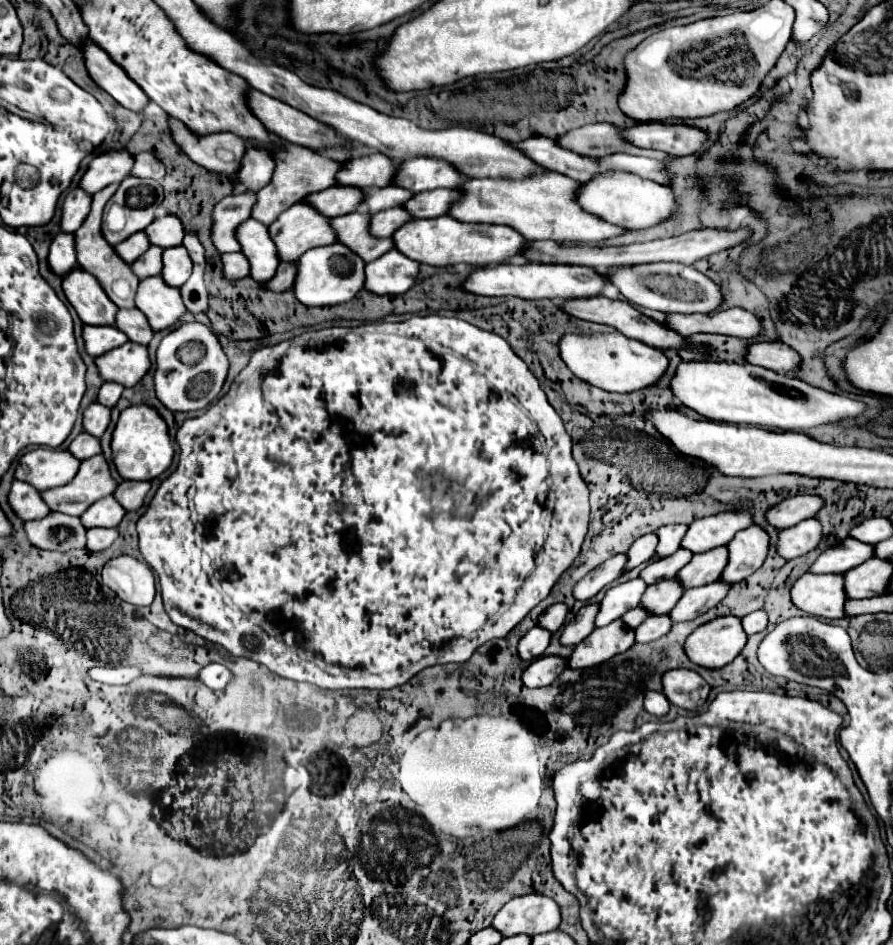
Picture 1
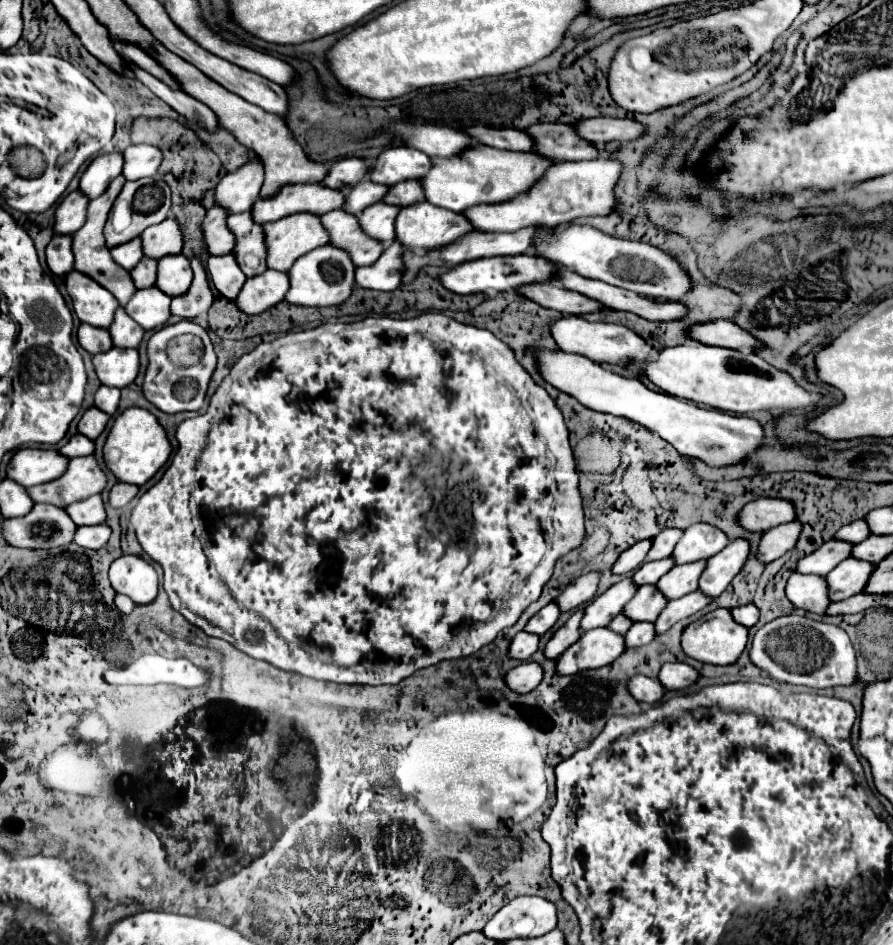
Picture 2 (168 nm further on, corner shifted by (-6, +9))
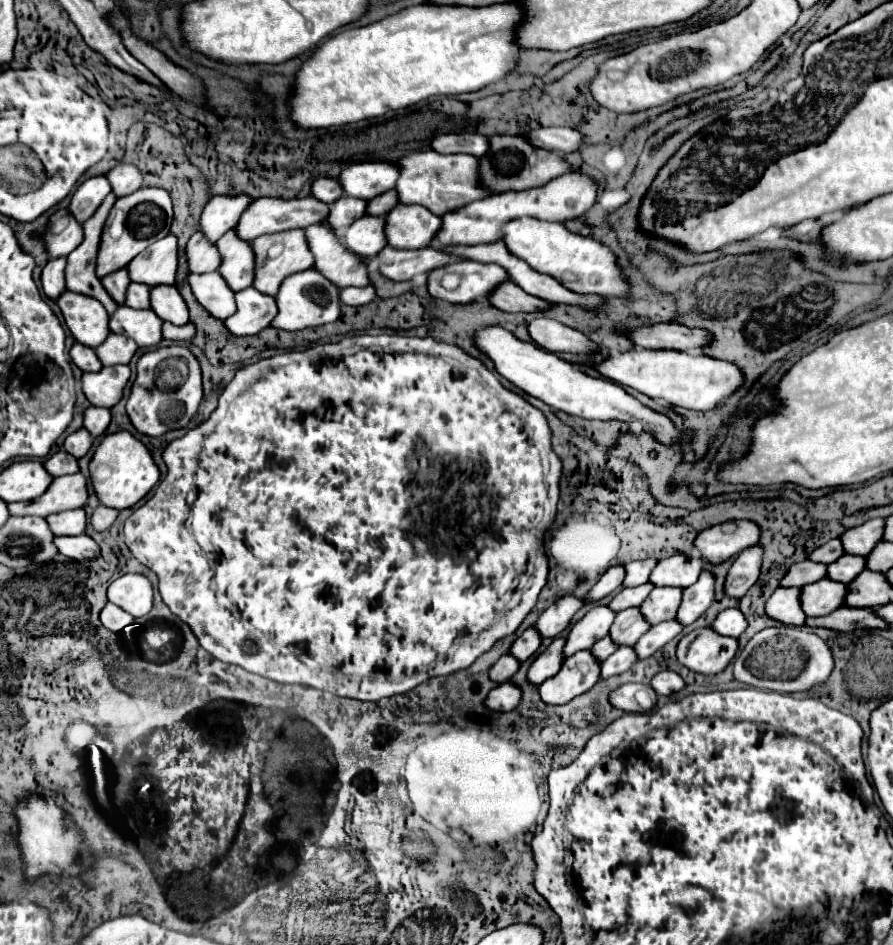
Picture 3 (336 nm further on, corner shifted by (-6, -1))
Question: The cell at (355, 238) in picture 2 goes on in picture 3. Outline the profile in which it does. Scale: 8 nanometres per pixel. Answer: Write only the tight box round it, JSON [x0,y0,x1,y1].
[304,224,368,288]

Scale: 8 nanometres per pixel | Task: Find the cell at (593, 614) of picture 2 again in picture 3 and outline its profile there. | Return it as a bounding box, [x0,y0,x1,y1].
[564,606,614,658]

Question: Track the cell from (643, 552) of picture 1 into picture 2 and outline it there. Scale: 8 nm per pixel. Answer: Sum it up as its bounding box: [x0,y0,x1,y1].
[612,538,652,574]

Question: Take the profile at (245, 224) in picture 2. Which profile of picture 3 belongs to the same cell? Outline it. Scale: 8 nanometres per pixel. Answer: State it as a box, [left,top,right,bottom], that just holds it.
[214,230,254,292]

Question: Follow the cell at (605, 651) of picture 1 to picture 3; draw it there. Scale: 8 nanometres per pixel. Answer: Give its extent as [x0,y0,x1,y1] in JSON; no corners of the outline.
[538,650,600,704]

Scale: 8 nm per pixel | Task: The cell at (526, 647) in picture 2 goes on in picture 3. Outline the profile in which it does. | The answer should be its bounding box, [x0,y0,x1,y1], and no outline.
[488,654,520,684]

